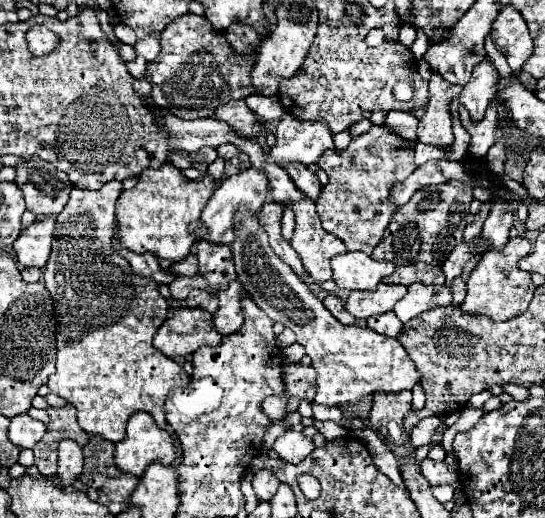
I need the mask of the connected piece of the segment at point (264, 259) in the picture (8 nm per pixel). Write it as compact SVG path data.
M243 211L237 217L237 239L231 243L231 251L239 283L245 285L253 301L273 321L293 329L297 341L307 349L311 365L317 371L317 395L313 403L341 407L357 403L377 391L395 393L401 389L413 389L413 385L419 381L419 373L397 339L385 337L369 327L361 329L357 325L341 325L311 293L311 289L293 273L293 269L289 269L289 265L285 265L273 253L265 231L257 223L257 215L251 217L247 211Z

